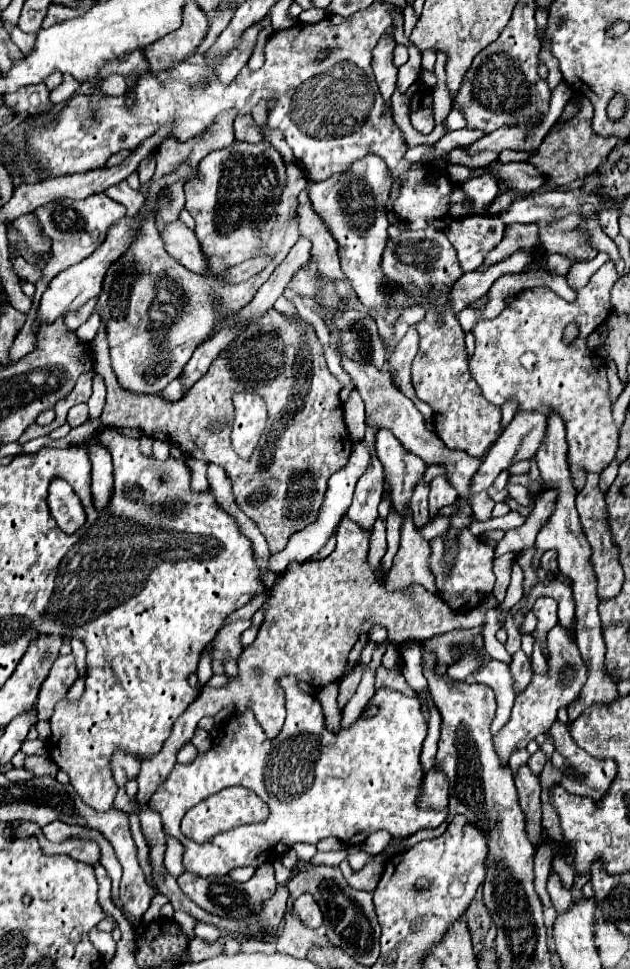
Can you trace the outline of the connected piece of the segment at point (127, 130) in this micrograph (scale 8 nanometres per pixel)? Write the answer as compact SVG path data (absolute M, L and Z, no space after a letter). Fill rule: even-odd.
M375 1L371 7L361 9L361 11L353 13L351 17L327 15L323 21L319 21L315 25L297 23L289 29L273 31L273 35L269 35L269 39L265 41L265 47L263 47L263 53L265 53L263 67L257 71L251 71L245 65L241 69L241 73L237 75L237 79L229 85L221 85L217 73L213 73L211 67L207 67L203 63L183 61L177 67L161 71L157 75L145 73L135 87L135 97L133 97L131 105L127 103L127 93L123 93L119 97L75 93L53 121L49 121L41 127L27 123L27 129L25 129L27 155L37 163L37 171L39 171L41 179L83 173L83 171L105 167L107 159L121 149L135 151L145 139L155 135L159 131L159 127L163 127L163 125L171 125L167 139L173 137L177 141L181 141L181 139L187 141L187 137L191 139L191 137L203 133L207 129L207 125L211 125L211 121L217 117L217 113L227 111L227 109L237 109L239 115L245 115L245 113L251 113L253 105L259 103L261 99L271 101L271 97L275 97L277 103L269 111L267 127L275 127L275 129L279 127L283 131L285 141L289 143L299 165L307 171L309 179L321 181L321 179L331 177L335 173L345 173L345 171L349 171L351 163L355 159L359 159L359 155L375 153L381 159L385 159L387 167L391 169L393 181L401 179L399 181L401 191L399 191L399 197L393 201L393 211L409 229L425 229L425 227L445 229L445 225L449 225L449 221L455 221L457 217L467 217L467 215L489 217L491 205L487 205L479 211L473 211L471 201L465 195L465 191L449 179L449 175L443 167L405 161L405 153L409 149L407 141L393 121L391 104L387 104L379 93L371 67L373 47L377 45L377 41L381 39L383 33L393 31L391 9L401 11L399 7L391 7L387 3ZM325 47L331 49L329 57L321 63L315 61L315 55L319 53L319 49L325 49ZM201 79L207 79L209 85L205 85L205 89L193 89L193 81L201 81Z

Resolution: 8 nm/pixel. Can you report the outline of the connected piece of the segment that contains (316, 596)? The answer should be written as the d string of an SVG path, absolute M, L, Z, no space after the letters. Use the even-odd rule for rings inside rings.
M347 517L343 519L343 523L339 525L339 533L337 533L337 547L335 551L323 559L323 561L315 561L315 563L293 563L289 565L289 569L277 579L275 587L269 591L269 597L265 601L265 605L269 605L267 613L265 613L265 623L257 635L257 639L243 651L241 645L241 633L251 625L251 619L239 619L233 621L231 625L223 627L219 631L215 649L213 649L213 659L225 661L225 659L235 659L241 655L239 659L239 677L229 677L229 685L221 687L221 689L213 689L213 687L205 687L199 695L199 699L177 719L171 737L165 741L163 749L153 755L151 759L141 761L141 773L137 777L139 783L139 793L137 793L137 803L145 805L149 803L149 797L157 791L157 785L161 785L161 781L165 781L165 777L169 775L169 769L173 769L173 765L177 763L177 753L179 749L191 741L199 719L203 717L211 717L217 715L217 711L221 711L223 707L231 709L233 713L245 713L245 709L251 709L255 719L259 721L259 725L263 727L263 731L267 733L267 737L277 737L277 733L283 727L285 721L285 697L283 697L283 689L279 689L279 679L283 675L295 675L299 681L309 683L311 687L321 687L327 685L331 681L341 679L347 671L353 669L353 665L357 665L361 649L367 645L369 641L369 629L373 625L383 625L389 633L389 641L393 643L401 643L405 639L429 639L429 637L439 637L441 633L449 633L453 629L473 629L479 627L485 619L485 611L495 607L495 597L491 595L489 601L481 603L479 609L473 609L469 615L461 615L461 613L453 613L449 609L449 605L445 605L441 599L437 599L435 595L431 595L429 591L425 591L421 585L409 585L403 591L397 593L387 593L385 585L377 585L377 579L373 575L371 565L367 563L367 549L369 549L369 531L363 531L359 525L355 525L353 521L349 521Z

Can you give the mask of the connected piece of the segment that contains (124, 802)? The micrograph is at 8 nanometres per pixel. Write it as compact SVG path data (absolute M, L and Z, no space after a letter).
M118 788L117 795L114 799L114 807L117 810L130 813L134 808L135 804L133 804L128 797L124 788Z

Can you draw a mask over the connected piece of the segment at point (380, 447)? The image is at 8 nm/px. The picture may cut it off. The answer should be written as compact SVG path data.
M377 433L377 455L385 467L385 477L391 485L393 507L395 511L399 511L399 515L405 517L403 525L409 525L409 521L413 521L409 501L425 471L425 463L417 455L407 453L393 437L393 433Z

